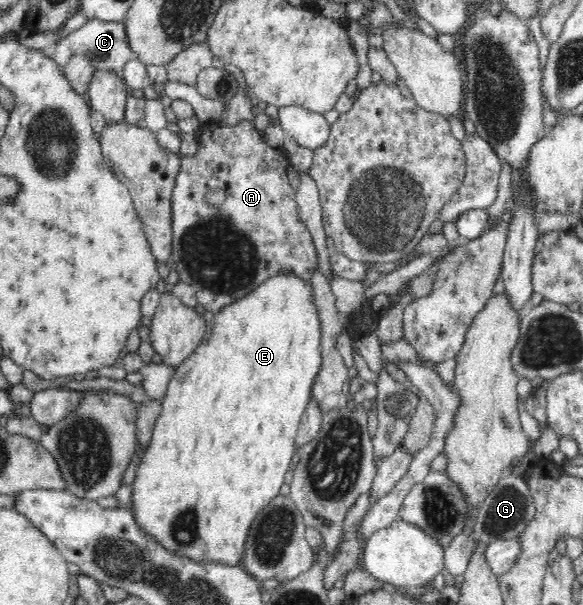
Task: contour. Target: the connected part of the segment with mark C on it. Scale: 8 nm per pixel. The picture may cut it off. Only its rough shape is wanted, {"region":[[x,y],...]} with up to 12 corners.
{"region":[[90,20],[62,37],[57,69],[76,94],[134,57],[124,22]]}

